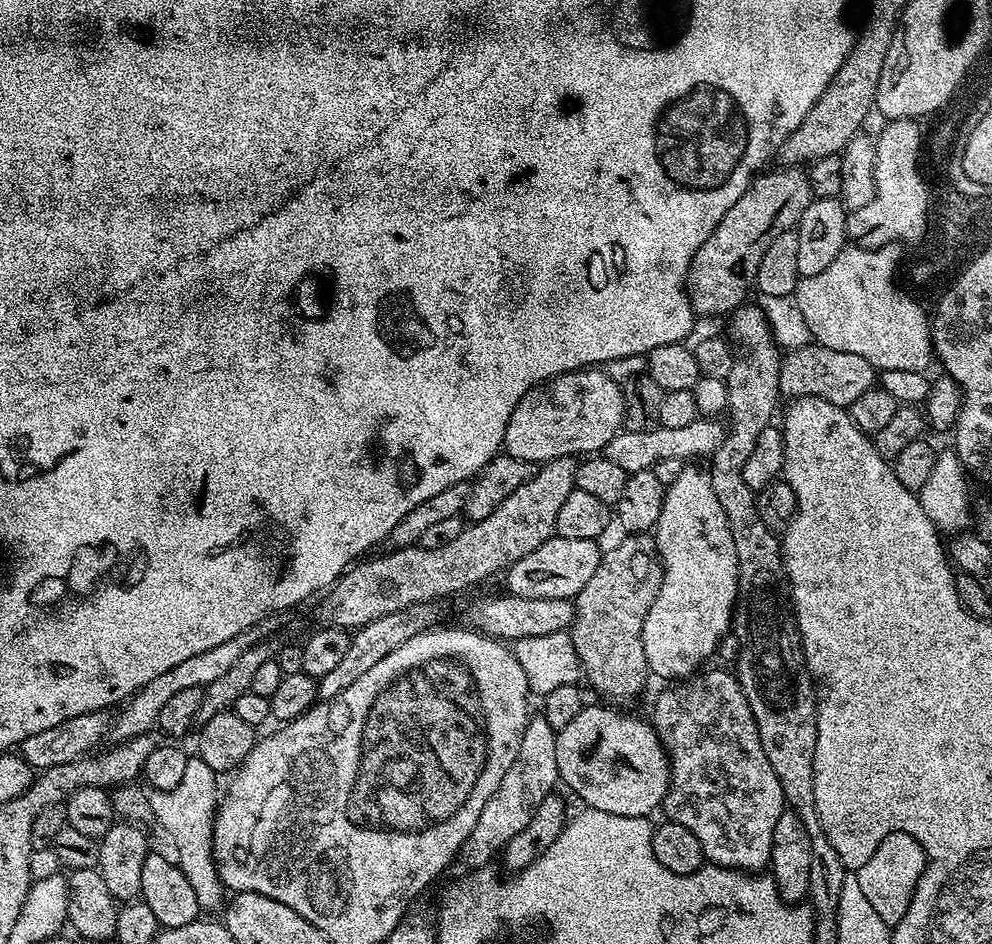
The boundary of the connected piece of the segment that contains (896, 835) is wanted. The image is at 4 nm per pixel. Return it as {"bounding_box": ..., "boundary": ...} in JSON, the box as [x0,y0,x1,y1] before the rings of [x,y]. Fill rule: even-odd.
{"bounding_box":[855,831,927,928],"boundary":[[[895,831],[888,834],[879,843],[869,861],[855,871],[863,895],[890,928],[895,927],[905,917],[926,864],[927,856],[918,840],[905,831]]]}

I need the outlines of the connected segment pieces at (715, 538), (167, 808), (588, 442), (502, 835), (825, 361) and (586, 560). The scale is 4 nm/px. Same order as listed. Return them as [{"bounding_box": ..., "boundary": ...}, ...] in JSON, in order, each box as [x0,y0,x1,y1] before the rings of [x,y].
[{"bounding_box":[642,466,740,682],"boundary":[[[685,466],[682,474],[667,485],[662,514],[654,529],[656,553],[660,555],[660,564],[664,567],[662,586],[646,622],[642,626],[642,646],[646,650],[646,662],[653,677],[661,676],[664,682],[676,682],[687,678],[701,667],[700,664],[708,655],[719,649],[724,636],[729,634],[734,620],[736,591],[740,589],[740,567],[738,554],[734,548],[734,538],[730,522],[718,494],[714,494],[714,482],[707,471]]]},{"bounding_box":[150,758,226,914],"boundary":[[[192,758],[186,766],[185,777],[174,790],[153,791],[150,796],[155,823],[160,823],[172,835],[182,874],[190,878],[190,886],[194,886],[194,894],[198,894],[200,907],[208,914],[223,913],[226,907],[226,889],[212,858],[212,826],[218,807],[216,780],[218,773],[210,770],[206,762]]]},{"bounding_box":[502,366,626,466],"boundary":[[[596,366],[579,372],[563,372],[523,396],[506,426],[502,445],[507,455],[539,466],[563,456],[573,458],[603,453],[604,447],[626,424],[626,405],[621,384]]]},{"bounding_box":[462,714,560,870],"boundary":[[[536,714],[529,719],[526,730],[522,734],[522,742],[518,746],[518,758],[506,770],[502,783],[494,794],[490,794],[490,802],[482,806],[482,814],[478,814],[478,822],[474,822],[474,830],[466,838],[462,849],[462,860],[469,864],[469,869],[479,870],[490,861],[492,855],[499,853],[530,822],[534,810],[557,791],[560,784],[558,774],[558,750],[556,749],[556,733],[543,714]]]},{"bounding_box":[780,342,878,409],"boundary":[[[810,342],[804,348],[791,349],[783,357],[780,366],[780,391],[785,397],[799,398],[801,396],[818,396],[821,400],[837,404],[842,409],[847,409],[858,394],[866,394],[877,383],[878,372],[866,358],[858,358],[858,354],[846,354],[846,350],[830,350],[821,348],[819,344]]]},{"bounding_box":[506,535,602,600],"boundary":[[[555,535],[542,542],[538,550],[526,554],[518,562],[514,562],[506,570],[508,576],[507,591],[518,598],[558,598],[572,600],[590,582],[594,570],[598,570],[598,562],[602,555],[601,545],[594,540],[582,538],[562,538]]]}]

